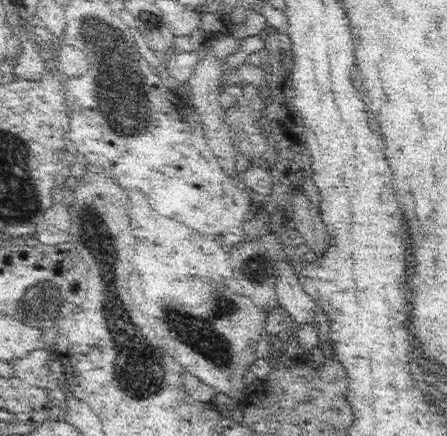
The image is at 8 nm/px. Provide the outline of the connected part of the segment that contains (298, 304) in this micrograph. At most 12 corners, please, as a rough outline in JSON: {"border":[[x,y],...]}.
{"border":[[284,261],[278,263],[279,302],[295,329],[318,330],[315,303]]}

